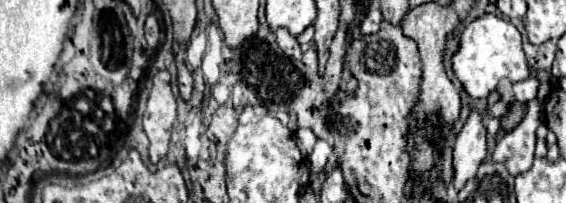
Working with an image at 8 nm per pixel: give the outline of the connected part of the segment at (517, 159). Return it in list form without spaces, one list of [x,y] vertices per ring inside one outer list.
[[[537,99],[527,103],[527,113],[523,121],[503,137],[499,137],[497,147],[493,151],[493,161],[501,161],[507,165],[511,175],[525,173],[535,155],[535,129],[541,123],[541,103]]]

